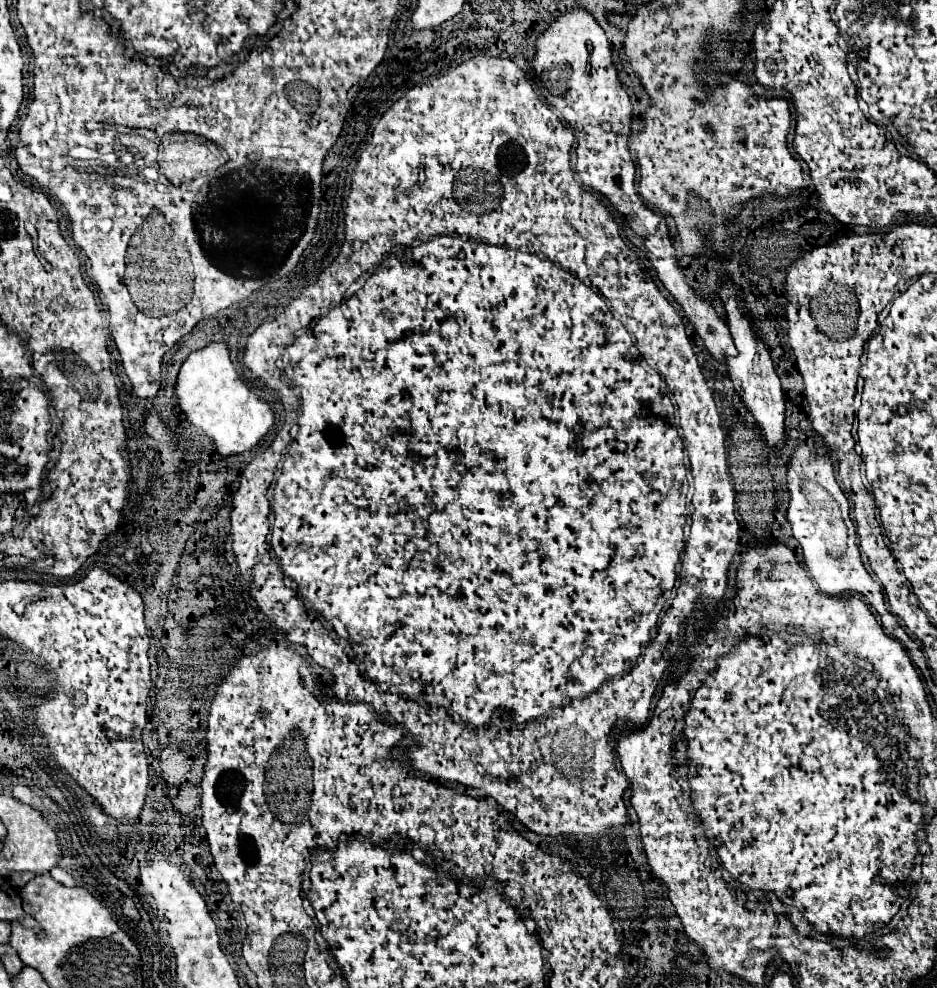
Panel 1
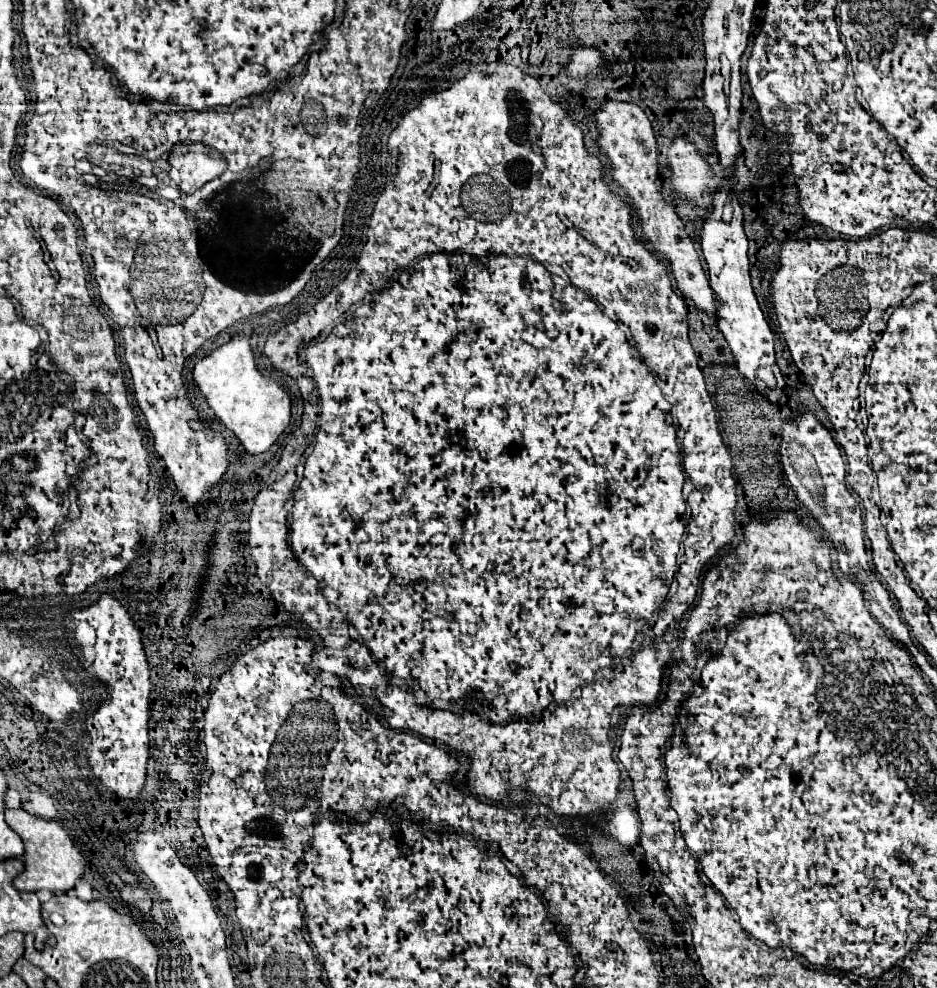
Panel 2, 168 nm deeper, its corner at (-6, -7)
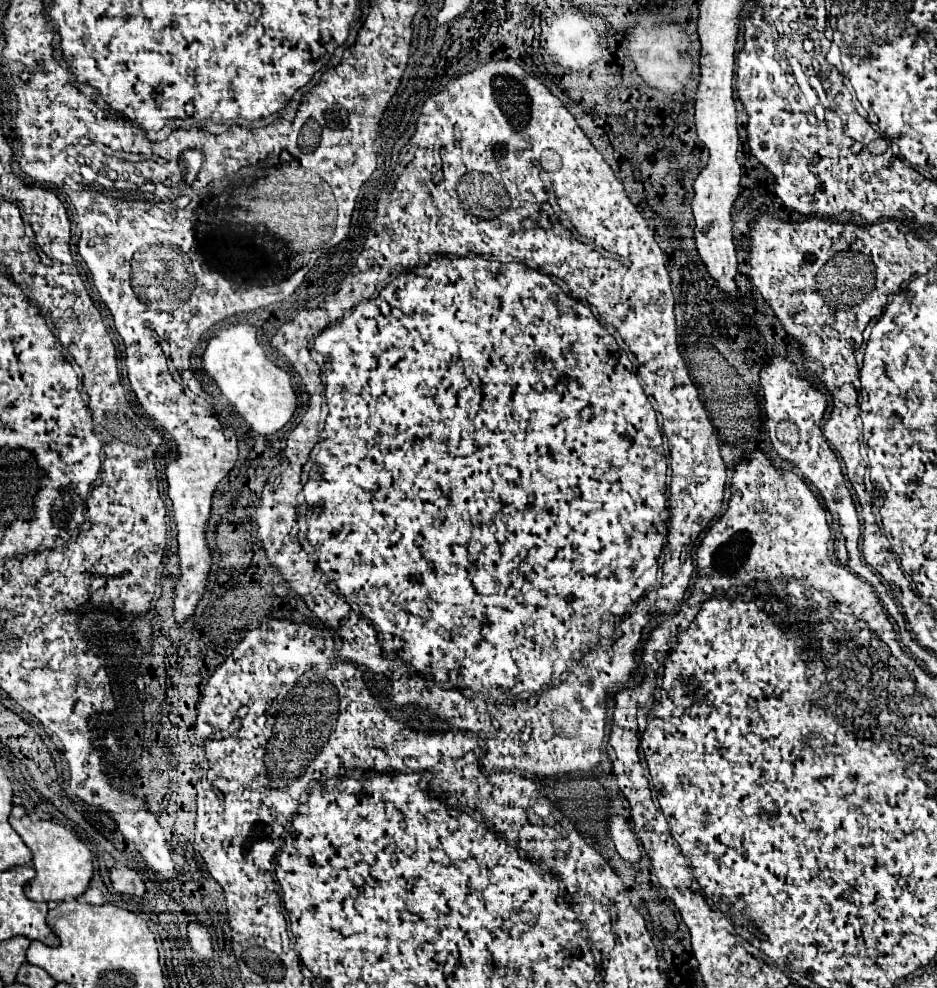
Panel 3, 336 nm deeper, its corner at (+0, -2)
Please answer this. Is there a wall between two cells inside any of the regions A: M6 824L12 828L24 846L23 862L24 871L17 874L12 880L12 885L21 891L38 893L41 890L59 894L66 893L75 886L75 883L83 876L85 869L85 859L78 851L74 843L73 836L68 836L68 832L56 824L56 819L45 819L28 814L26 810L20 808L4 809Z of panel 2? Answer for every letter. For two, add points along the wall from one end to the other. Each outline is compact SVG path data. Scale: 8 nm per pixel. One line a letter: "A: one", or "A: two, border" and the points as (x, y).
A: one

